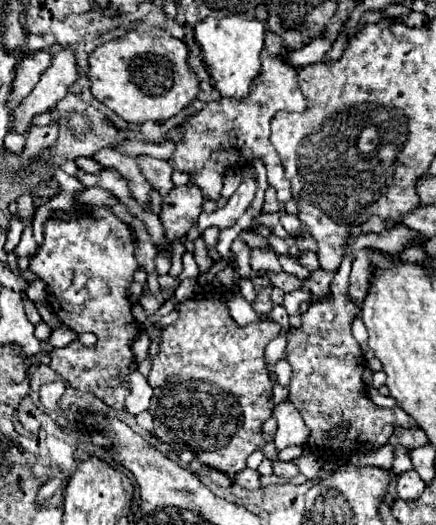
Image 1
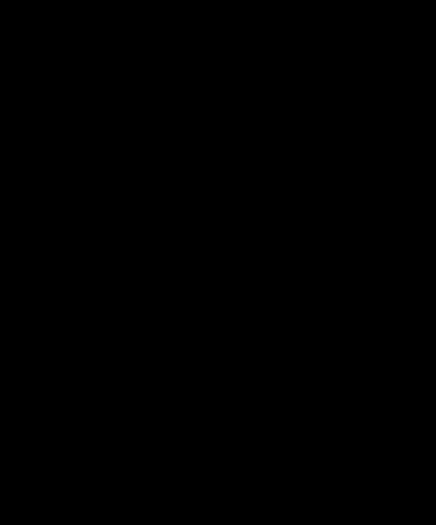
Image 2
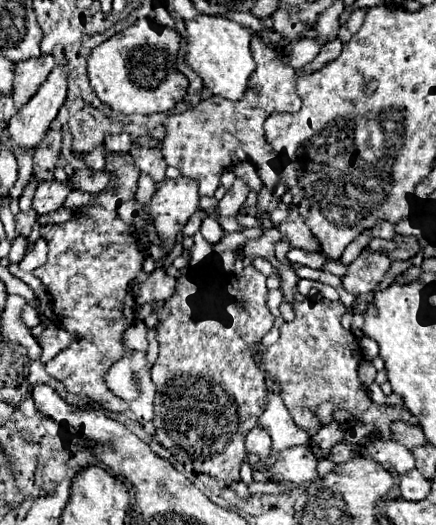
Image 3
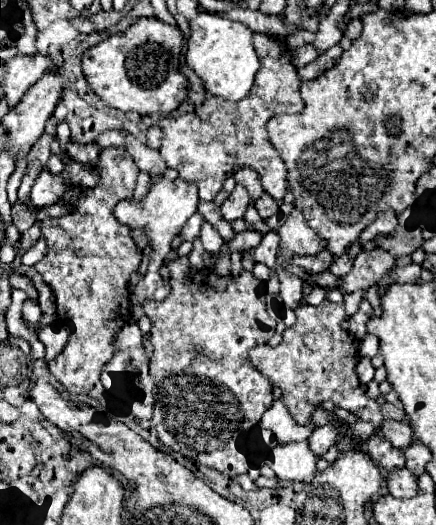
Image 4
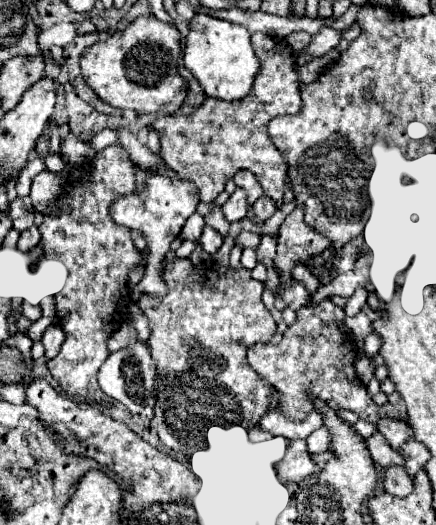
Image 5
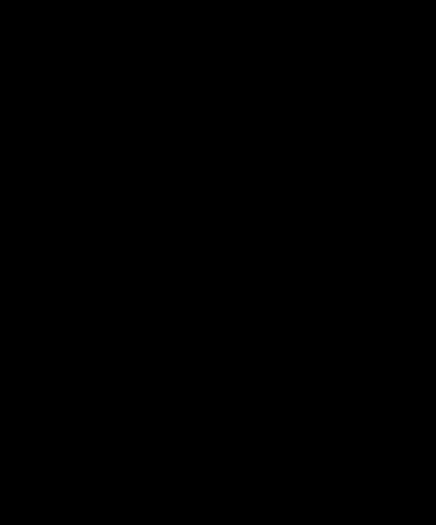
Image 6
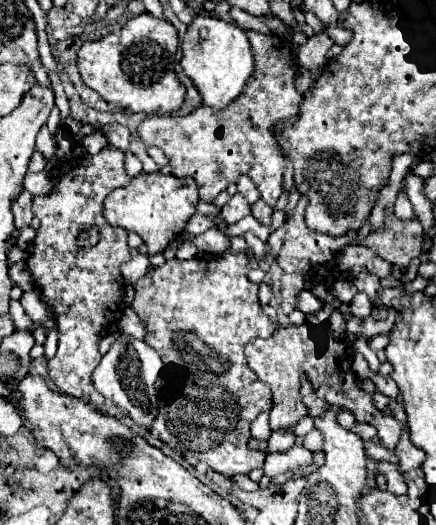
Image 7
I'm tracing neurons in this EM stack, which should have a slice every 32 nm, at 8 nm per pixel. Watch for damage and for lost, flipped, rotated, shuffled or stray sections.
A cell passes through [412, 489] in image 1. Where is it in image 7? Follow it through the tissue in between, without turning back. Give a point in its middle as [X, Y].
[389, 478]

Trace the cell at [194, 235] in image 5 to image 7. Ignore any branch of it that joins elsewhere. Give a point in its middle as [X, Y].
[200, 223]

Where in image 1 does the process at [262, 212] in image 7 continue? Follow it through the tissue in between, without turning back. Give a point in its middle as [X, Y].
[271, 205]

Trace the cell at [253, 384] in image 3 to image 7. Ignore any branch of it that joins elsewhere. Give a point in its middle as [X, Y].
[199, 314]

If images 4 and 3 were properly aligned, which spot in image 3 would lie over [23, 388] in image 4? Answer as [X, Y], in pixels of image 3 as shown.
[20, 388]

